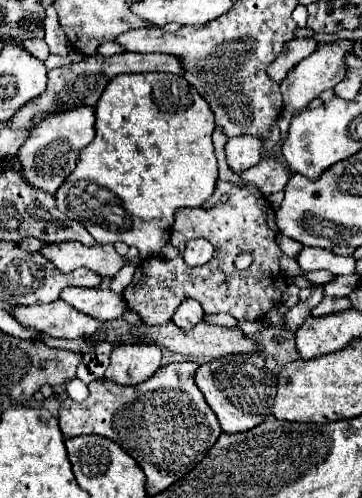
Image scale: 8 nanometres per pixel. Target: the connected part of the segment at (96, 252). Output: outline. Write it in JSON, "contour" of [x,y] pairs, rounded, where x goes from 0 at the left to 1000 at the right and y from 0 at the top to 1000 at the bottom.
{"contour":[[[166,486],[116,498],[116,506],[166,538],[171,546],[199,546],[221,534],[249,538],[254,546],[276,550],[282,558],[309,558],[326,542],[348,530],[381,530],[387,522],[354,522],[348,514],[326,510],[309,490],[260,490],[232,494],[227,486]]]}

